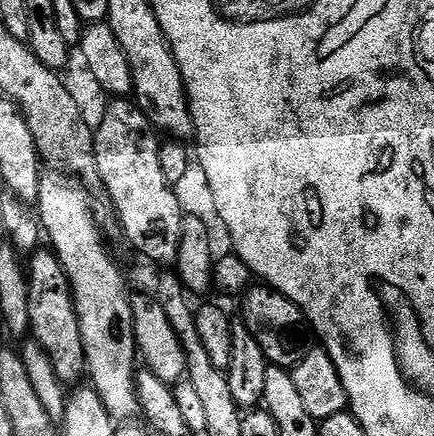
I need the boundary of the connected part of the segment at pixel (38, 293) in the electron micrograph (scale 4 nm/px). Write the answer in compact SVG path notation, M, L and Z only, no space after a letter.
M39 249L28 259L28 317L32 337L52 359L52 369L63 384L74 385L86 375L84 341L80 337L74 293L66 280L58 256L50 249Z

